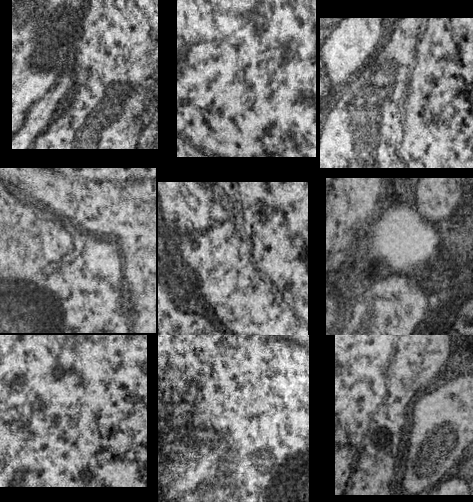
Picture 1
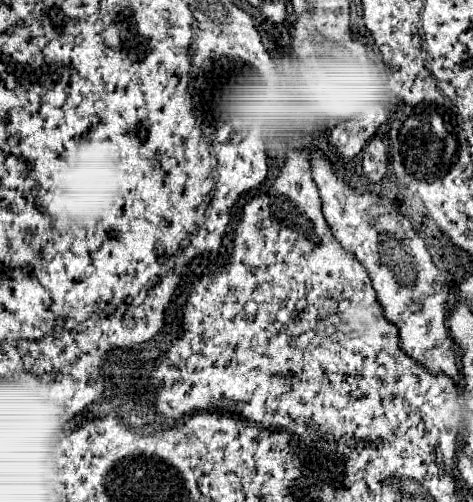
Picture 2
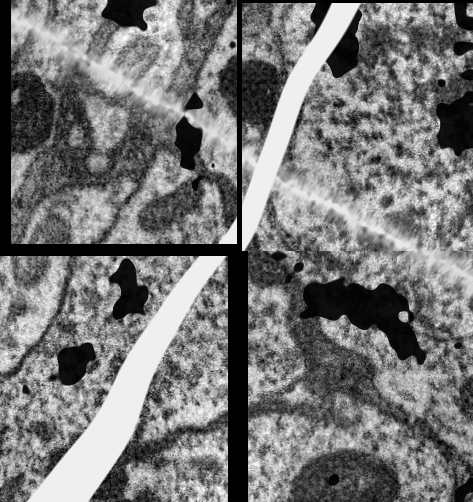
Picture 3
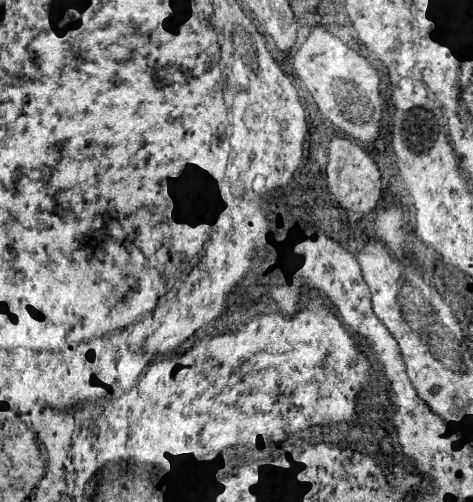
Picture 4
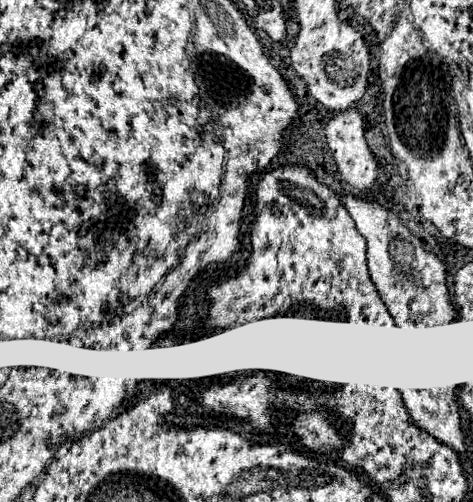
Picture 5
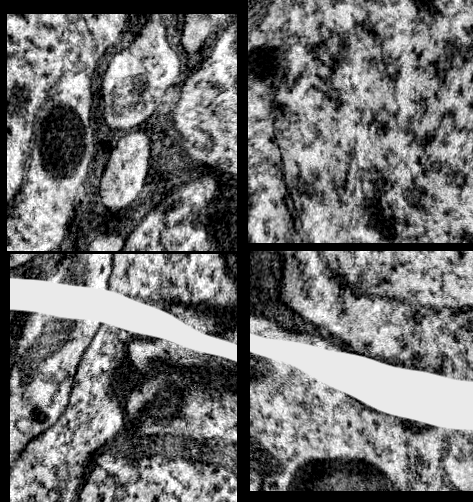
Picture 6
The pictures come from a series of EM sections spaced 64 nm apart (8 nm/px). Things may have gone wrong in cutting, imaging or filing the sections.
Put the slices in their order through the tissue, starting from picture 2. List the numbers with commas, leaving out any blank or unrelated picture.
2, 3, 5, 6, 4, 1

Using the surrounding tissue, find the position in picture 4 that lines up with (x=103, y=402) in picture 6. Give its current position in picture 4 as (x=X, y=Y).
(x=373, y=386)

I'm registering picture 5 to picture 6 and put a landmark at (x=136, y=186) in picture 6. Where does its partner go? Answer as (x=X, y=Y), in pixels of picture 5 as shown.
(x=342, y=173)

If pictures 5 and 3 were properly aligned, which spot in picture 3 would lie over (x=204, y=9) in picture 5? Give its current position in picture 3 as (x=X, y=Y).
(x=261, y=26)

